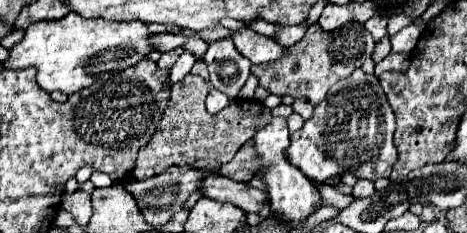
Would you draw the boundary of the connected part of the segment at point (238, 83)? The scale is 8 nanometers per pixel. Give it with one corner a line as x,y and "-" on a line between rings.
230,38
208,42
208,50
202,60
210,70
212,86
236,100
238,90
250,76
252,62
236,50

